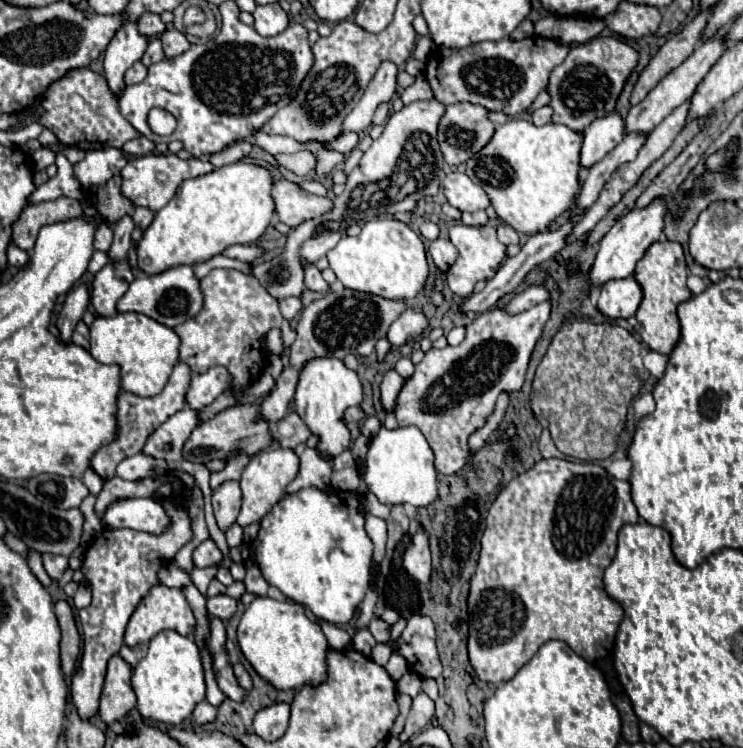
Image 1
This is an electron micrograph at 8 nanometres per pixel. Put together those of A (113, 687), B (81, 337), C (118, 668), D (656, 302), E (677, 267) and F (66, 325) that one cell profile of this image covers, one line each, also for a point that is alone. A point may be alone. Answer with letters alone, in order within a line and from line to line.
A C
B
D E
F

